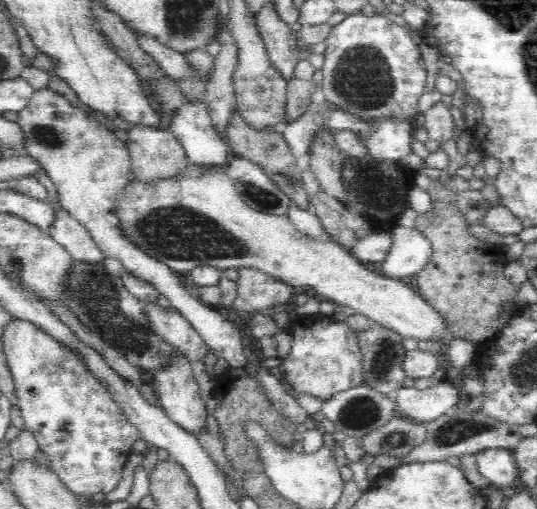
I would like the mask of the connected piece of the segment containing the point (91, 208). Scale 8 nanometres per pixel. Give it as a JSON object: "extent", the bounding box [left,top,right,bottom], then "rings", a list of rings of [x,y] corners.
{"extent":[17,87,246,368],"rings":[[[49,87],[34,92],[27,107],[18,114],[17,124],[25,133],[25,154],[43,167],[57,188],[62,208],[87,230],[105,256],[119,260],[133,276],[151,283],[158,294],[168,298],[170,304],[193,325],[203,342],[212,347],[217,356],[225,358],[231,368],[246,366],[246,358],[241,351],[241,332],[227,321],[225,313],[191,297],[185,288],[185,285],[188,286],[187,281],[179,283],[179,275],[145,254],[119,229],[117,215],[113,213],[113,198],[123,190],[125,184],[136,179],[125,142],[115,138],[93,116],[73,106],[63,95]]]}

